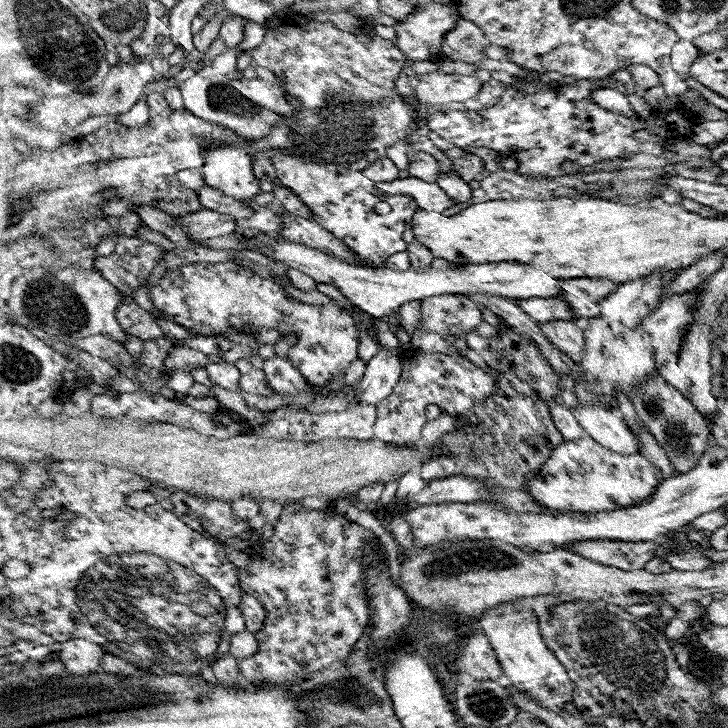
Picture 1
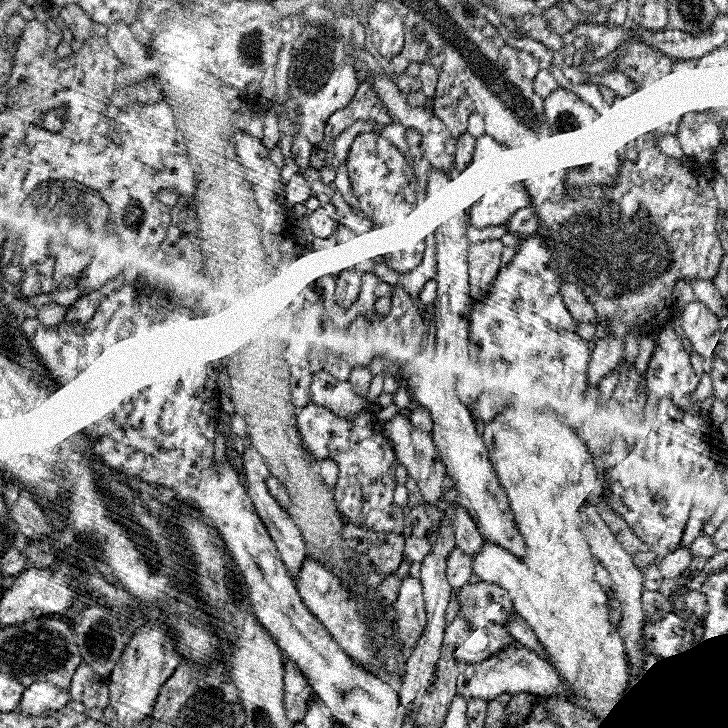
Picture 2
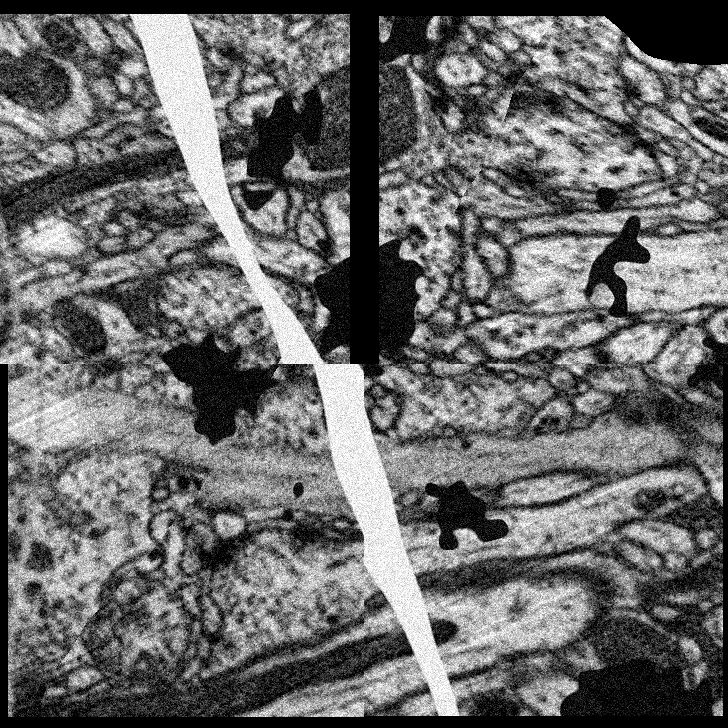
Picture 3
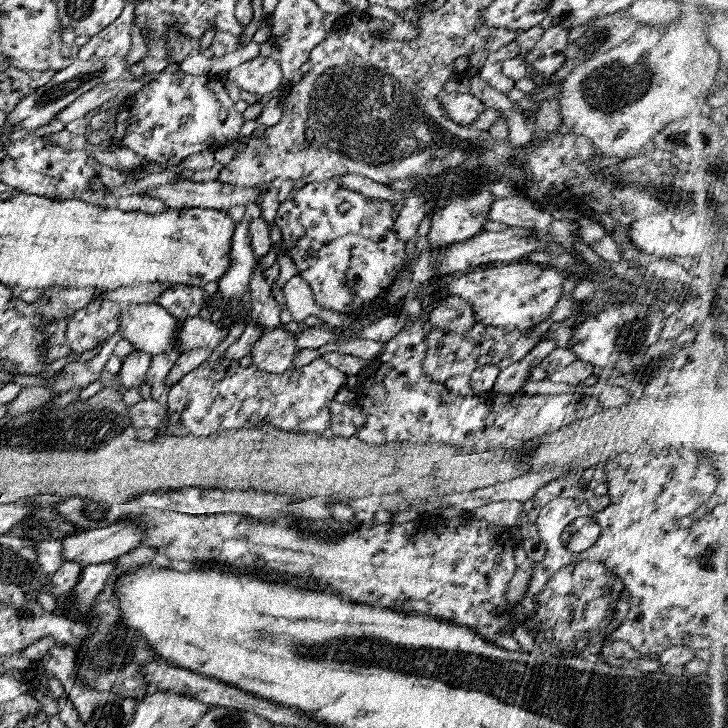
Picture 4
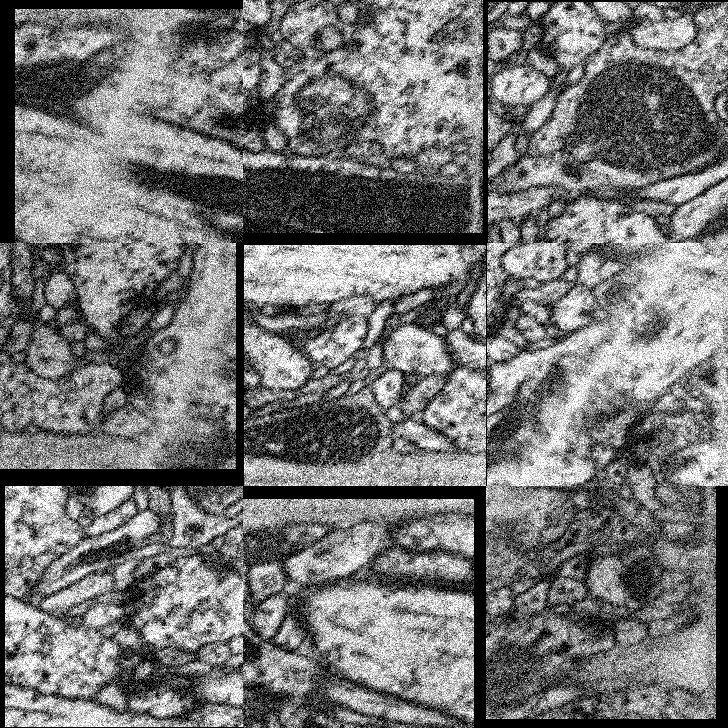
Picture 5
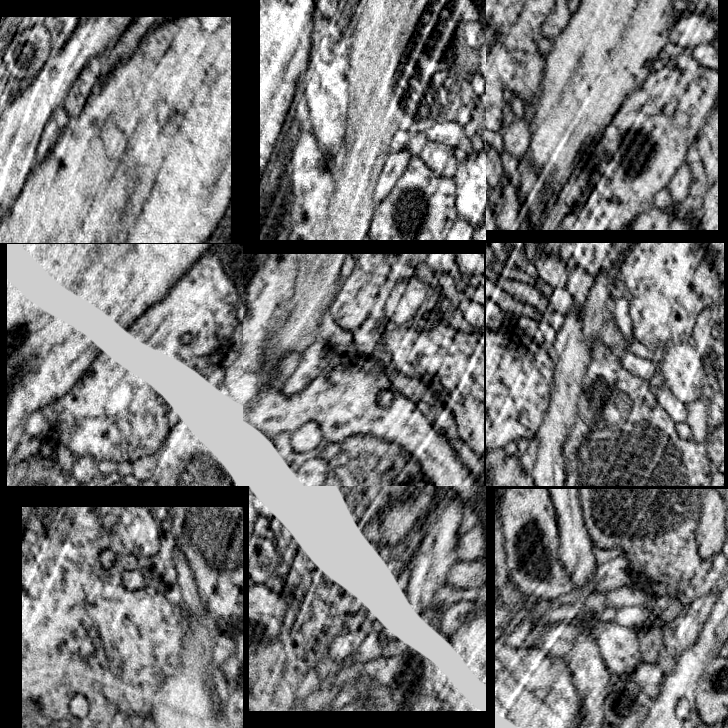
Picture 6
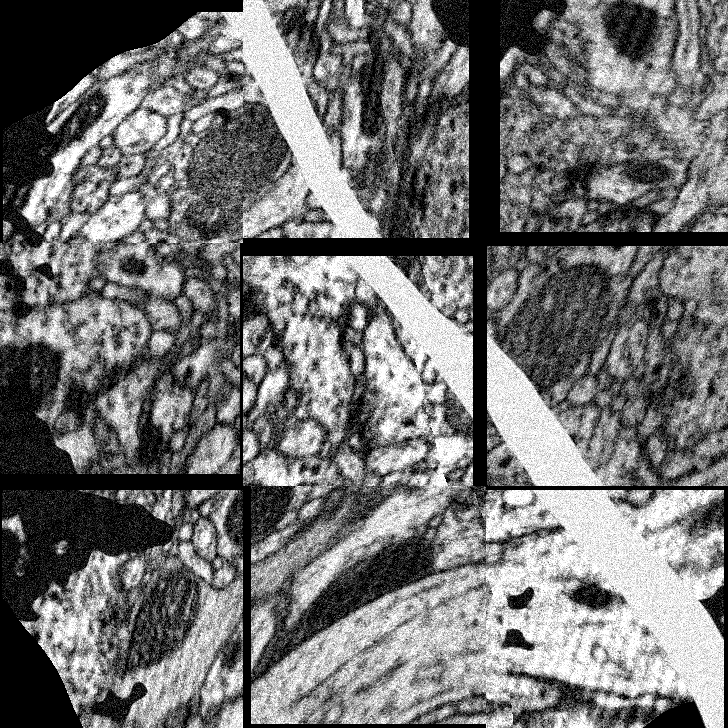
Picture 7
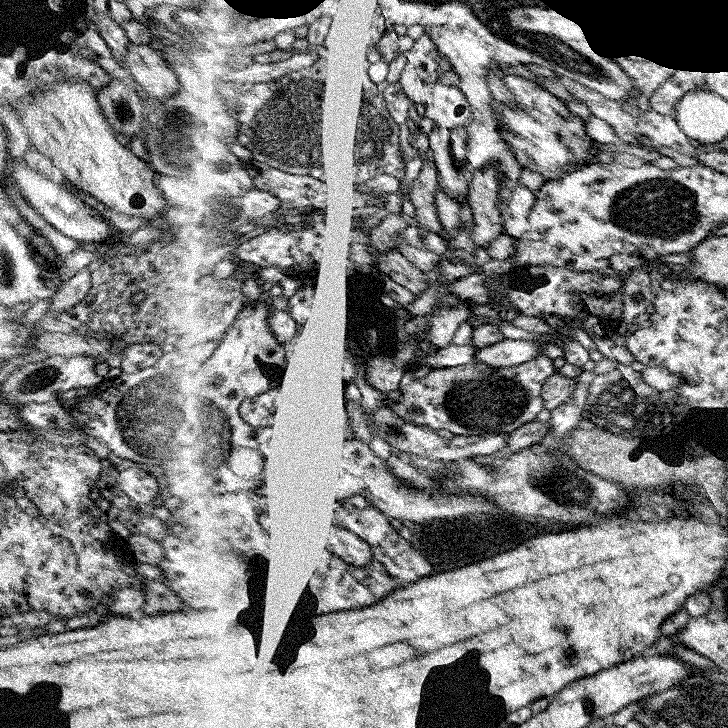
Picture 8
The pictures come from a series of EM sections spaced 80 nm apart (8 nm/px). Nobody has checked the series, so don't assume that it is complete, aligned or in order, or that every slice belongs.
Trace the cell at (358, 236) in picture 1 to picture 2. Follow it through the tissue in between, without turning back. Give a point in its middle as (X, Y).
(524, 335)

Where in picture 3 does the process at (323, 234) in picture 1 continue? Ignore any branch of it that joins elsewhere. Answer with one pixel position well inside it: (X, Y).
(312, 234)

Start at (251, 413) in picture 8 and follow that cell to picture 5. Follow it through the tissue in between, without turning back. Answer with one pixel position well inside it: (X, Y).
(124, 423)

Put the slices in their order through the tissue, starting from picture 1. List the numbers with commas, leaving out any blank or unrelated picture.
1, 2, 3, 4, 5, 6, 7, 8

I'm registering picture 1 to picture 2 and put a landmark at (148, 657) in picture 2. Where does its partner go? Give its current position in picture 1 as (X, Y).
(525, 665)

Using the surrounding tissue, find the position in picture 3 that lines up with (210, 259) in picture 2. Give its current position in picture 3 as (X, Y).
(213, 502)

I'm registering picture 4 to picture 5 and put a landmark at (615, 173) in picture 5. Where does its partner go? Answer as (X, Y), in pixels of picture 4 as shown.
(347, 164)

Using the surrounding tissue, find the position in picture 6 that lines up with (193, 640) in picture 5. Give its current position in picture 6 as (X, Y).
(636, 267)

